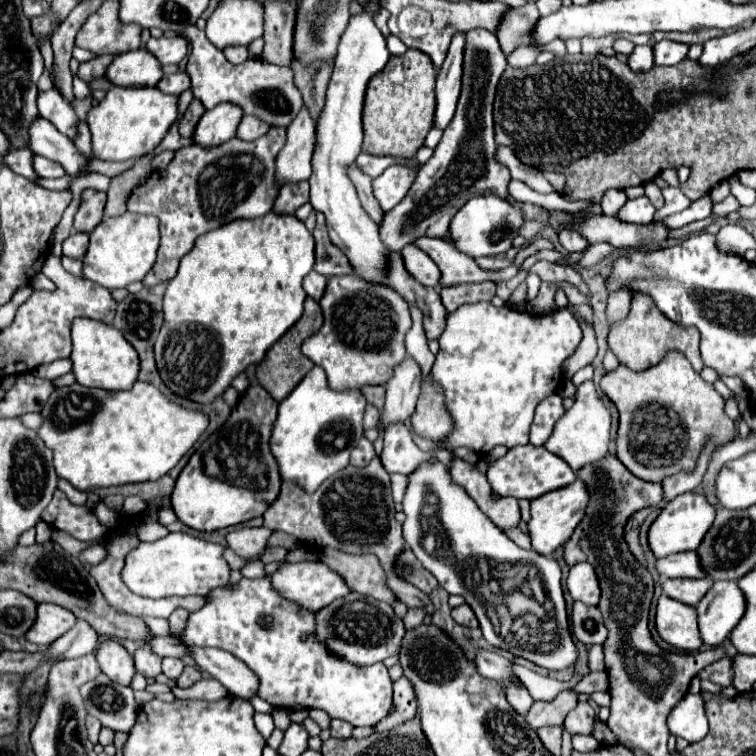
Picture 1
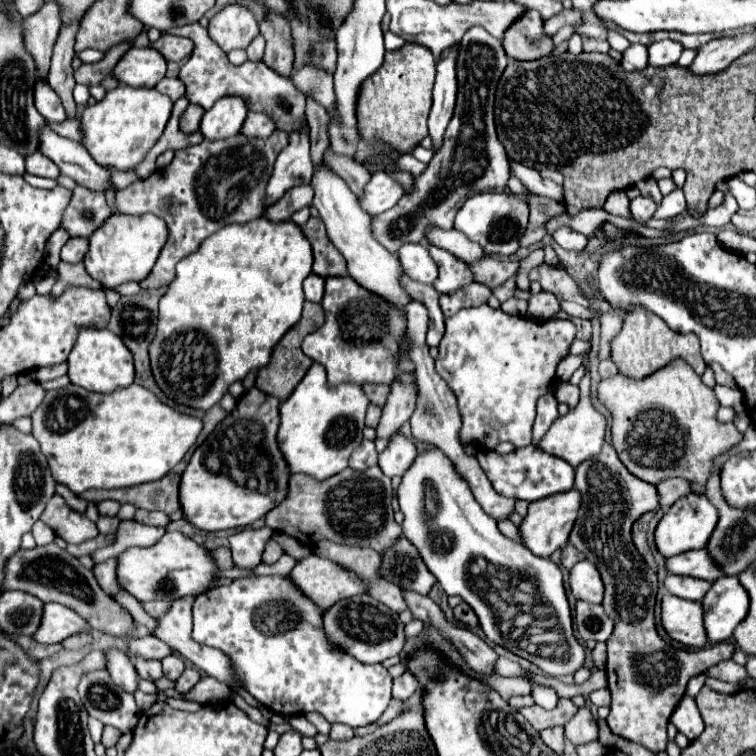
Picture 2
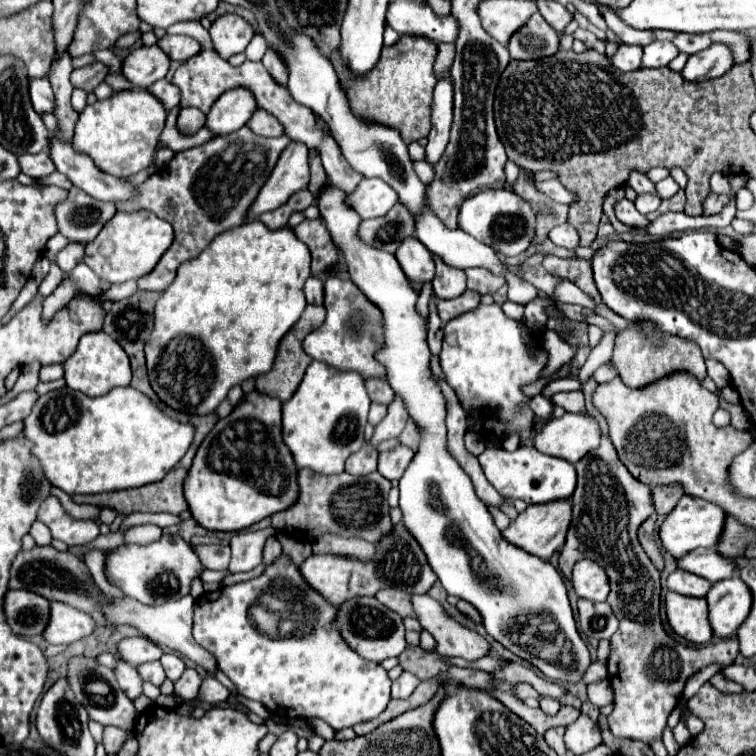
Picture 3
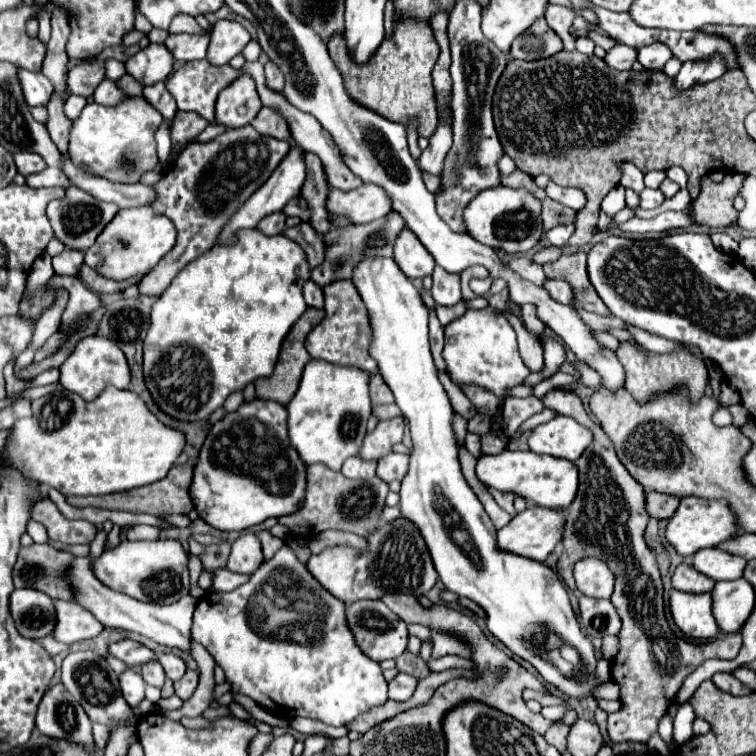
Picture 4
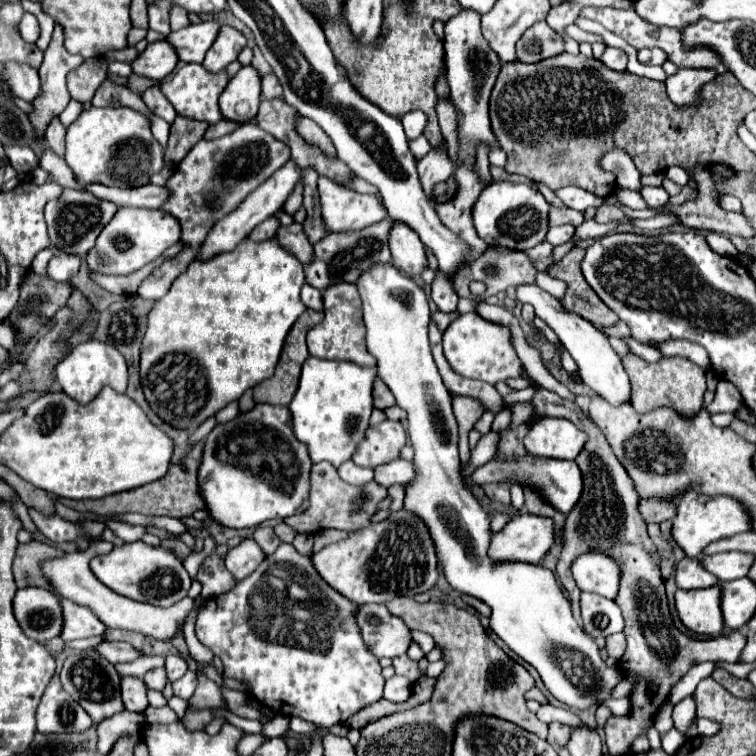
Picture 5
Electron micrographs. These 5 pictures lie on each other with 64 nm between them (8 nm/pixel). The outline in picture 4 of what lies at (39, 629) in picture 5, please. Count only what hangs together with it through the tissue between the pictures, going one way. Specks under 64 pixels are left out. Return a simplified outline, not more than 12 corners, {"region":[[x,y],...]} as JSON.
{"region":[[32,588],[14,590],[10,614],[26,638],[54,630],[52,600]]}

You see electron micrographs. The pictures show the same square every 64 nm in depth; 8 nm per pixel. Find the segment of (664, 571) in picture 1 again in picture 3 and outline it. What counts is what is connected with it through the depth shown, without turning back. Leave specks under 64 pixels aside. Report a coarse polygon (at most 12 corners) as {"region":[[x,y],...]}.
{"region":[[696,548],[678,568],[710,582],[732,578],[736,568],[714,548]]}

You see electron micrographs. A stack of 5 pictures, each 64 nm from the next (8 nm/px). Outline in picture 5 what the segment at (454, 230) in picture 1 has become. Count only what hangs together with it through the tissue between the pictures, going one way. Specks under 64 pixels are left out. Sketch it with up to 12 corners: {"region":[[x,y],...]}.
{"region":[[492,182],[472,208],[488,246],[526,252],[548,232],[548,202]]}

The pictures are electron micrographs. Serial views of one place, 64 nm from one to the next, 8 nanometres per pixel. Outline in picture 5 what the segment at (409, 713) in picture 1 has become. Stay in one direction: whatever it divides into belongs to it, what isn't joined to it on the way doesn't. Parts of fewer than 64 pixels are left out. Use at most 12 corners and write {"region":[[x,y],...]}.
{"region":[[406,676],[386,680],[384,699],[406,701],[412,682]]}

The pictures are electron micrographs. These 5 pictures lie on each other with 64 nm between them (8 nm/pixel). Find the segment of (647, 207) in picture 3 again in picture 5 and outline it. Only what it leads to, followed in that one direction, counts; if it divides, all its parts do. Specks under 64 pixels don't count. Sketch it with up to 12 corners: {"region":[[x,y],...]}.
{"region":[[642,188],[640,194],[650,208],[660,208],[668,202],[666,190]]}

